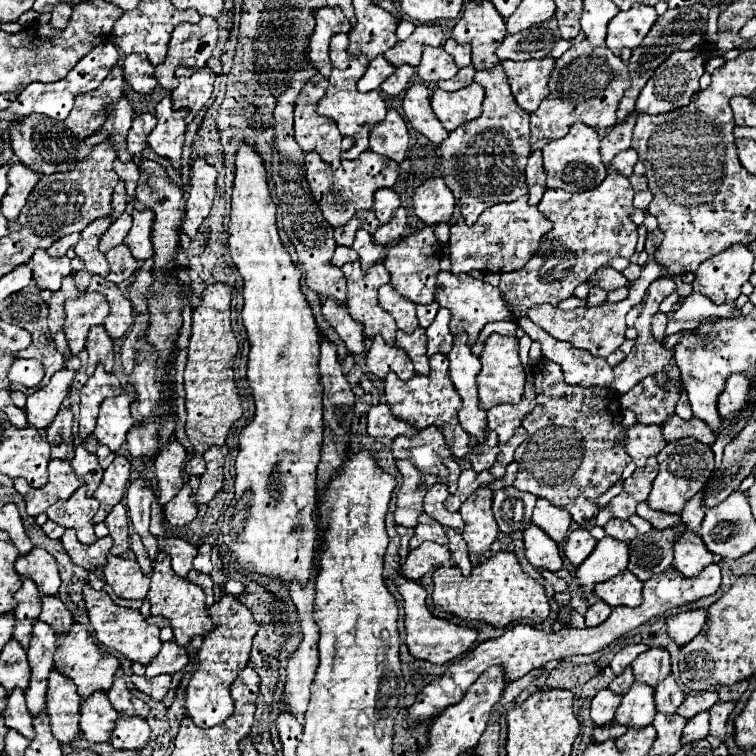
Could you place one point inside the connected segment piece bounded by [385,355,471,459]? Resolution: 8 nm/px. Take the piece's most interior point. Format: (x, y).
(422, 401)

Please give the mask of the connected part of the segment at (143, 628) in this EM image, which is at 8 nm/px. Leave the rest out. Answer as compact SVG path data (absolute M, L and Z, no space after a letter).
M89 583L83 587L83 599L85 599L87 615L89 615L89 621L95 629L95 635L105 647L115 649L115 651L123 653L129 661L135 661L141 665L147 665L161 651L159 627L147 623L139 611L117 607L105 591L95 591Z

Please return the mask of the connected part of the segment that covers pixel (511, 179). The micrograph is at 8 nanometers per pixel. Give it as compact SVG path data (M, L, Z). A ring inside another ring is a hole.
M495 65L493 69L477 71L475 81L485 89L483 115L451 131L449 139L439 147L441 177L451 189L467 225L473 225L485 209L497 203L511 203L521 195L527 195L523 171L531 155L529 115L517 107L503 67Z

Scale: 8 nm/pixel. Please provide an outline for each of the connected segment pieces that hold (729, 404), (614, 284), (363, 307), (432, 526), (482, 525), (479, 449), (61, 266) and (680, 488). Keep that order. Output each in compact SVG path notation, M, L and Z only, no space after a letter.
M733 373L725 381L725 389L719 395L719 415L729 415L739 411L747 399L747 377L741 373Z
M607 267L607 269L603 269L603 271L593 273L587 283L589 283L589 287L595 287L595 285L597 285L597 287L601 287L601 289L605 289L605 291L613 291L613 289L619 289L619 287L627 287L629 281L627 281L619 271Z
M347 263L341 267L345 279L347 279L347 309L351 313L351 317L359 323L363 323L365 327L365 337L367 339L373 339L377 335L381 335L385 339L387 345L393 345L395 343L395 333L397 333L397 325L395 321L391 319L391 315L387 315L387 311L383 311L379 305L377 305L377 289L385 283L389 283L389 273L387 269L383 267L383 263L375 263L373 267L369 267L367 271L361 271L359 263Z
M421 513L419 515L419 525L415 527L415 535L411 537L411 541L409 541L409 545L411 545L411 549L415 549L415 547L419 547L423 541L435 541L435 543L441 543L441 545L447 545L447 535L445 535L445 529L439 525L439 523L435 523L435 519L431 519L429 515L425 515L425 513Z
M479 487L459 509L465 521L461 535L469 547L469 559L473 565L479 565L479 559L499 533L491 511L491 495L493 491L489 487Z
M487 429L487 431L485 431L485 441L483 441L483 443L477 443L477 445L473 447L471 455L469 455L469 461L471 461L473 469L475 469L477 473L487 471L487 469L495 463L497 455L499 455L497 449L499 449L497 435L495 435L491 429Z
M35 251L31 265L33 265L33 279L39 289L57 291L61 287L63 277L71 273L71 265L67 257L51 259L45 251Z
M693 437L677 439L665 445L665 449L657 455L659 461L659 471L653 481L653 489L649 493L647 503L655 511L665 511L665 513L677 513L681 515L685 503L703 489L707 479L711 477L715 463L713 463L713 451L709 445L703 445L701 441Z

